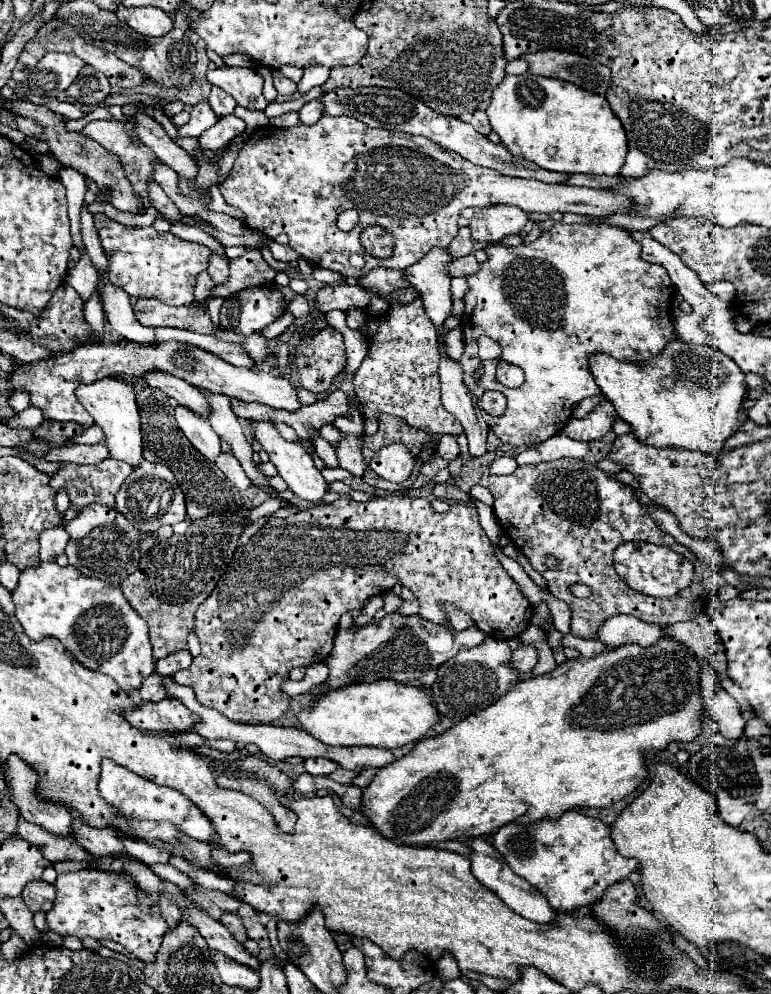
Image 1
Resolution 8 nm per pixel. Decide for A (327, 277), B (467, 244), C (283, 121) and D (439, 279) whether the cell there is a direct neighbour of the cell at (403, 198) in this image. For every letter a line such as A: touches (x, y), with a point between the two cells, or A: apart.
A: touches (331, 269)
B: touches (453, 238)
C: touches (283, 127)
D: touches (424, 255)

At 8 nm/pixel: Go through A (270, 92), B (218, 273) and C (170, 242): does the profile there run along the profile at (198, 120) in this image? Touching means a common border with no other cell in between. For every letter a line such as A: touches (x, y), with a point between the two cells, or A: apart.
A: apart
B: apart
C: apart

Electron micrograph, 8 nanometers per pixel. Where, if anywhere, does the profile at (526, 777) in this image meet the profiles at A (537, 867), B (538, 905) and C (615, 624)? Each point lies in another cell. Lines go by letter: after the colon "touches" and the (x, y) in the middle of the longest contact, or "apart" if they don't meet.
A: touches (552, 819)
B: touches (477, 837)
C: touches (640, 645)

